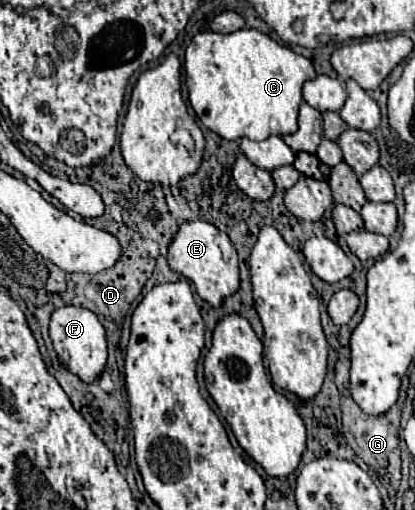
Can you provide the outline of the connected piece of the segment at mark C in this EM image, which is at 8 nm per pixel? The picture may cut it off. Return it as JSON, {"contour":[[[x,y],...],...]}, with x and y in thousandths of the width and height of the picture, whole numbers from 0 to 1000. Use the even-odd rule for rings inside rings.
{"contour":[[[586,55],[557,67],[480,63],[446,98],[446,165],[455,176],[455,200],[475,231],[542,275],[576,275],[586,267],[600,275],[639,275],[658,263],[692,267],[716,259],[716,224],[730,196],[725,169],[759,149],[764,145],[740,114],[610,55]]]}

